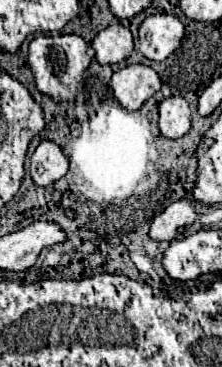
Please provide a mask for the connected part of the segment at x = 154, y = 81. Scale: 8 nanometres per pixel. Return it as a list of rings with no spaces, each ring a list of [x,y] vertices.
[[[133,64],[113,74],[111,86],[123,108],[139,110],[155,92],[161,90],[161,78],[153,68]]]

